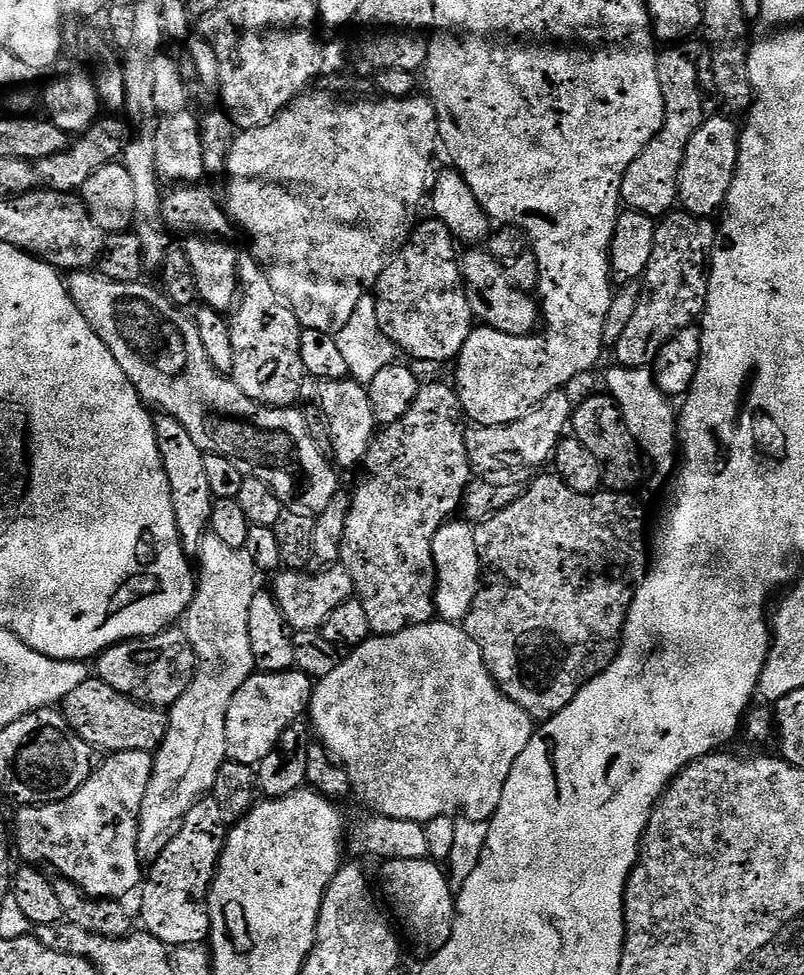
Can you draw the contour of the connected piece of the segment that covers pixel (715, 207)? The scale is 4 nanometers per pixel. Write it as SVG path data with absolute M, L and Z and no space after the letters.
M709 115L694 138L690 138L682 158L678 178L678 204L691 216L715 217L723 209L732 180L736 177L741 129L738 124L736 128L734 121L727 120L732 118L724 116Z

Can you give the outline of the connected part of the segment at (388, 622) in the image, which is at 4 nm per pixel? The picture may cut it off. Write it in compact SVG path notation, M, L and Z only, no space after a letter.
M425 383L410 410L372 437L368 455L362 461L365 476L357 482L356 493L350 496L339 563L355 582L355 595L362 602L370 630L375 635L389 636L407 628L431 624L436 616L432 539L453 515L451 512L461 507L465 489L470 483L468 452L464 446L465 429L460 428L460 420L460 399L455 387L451 383Z

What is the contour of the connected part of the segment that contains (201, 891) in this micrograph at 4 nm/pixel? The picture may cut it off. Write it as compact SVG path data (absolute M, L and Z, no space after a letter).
M199 800L186 814L170 842L158 858L151 861L149 868L152 869L149 872L147 869L139 893L143 931L169 946L204 944L209 939L212 927L208 894L212 891L212 880L216 877L216 867L220 865L228 833L222 809L216 800Z

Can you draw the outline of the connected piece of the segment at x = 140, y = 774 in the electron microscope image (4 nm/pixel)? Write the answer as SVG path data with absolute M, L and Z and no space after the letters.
M126 750L105 755L104 761L101 764L99 761L93 767L90 778L86 778L81 788L47 809L48 820L36 820L35 807L17 807L16 828L14 824L15 855L17 852L24 859L21 861L25 865L53 868L60 875L58 877L76 884L85 896L94 901L119 901L132 891L135 893L142 884L142 861L136 847L142 798L146 798L146 786L150 786L152 757L153 753L142 750Z

